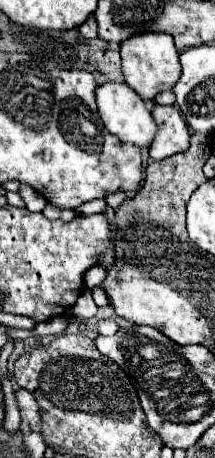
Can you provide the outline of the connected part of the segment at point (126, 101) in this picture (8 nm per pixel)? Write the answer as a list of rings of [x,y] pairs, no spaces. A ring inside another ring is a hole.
[[[102,83],[96,87],[96,105],[98,105],[100,119],[104,121],[104,127],[112,135],[116,135],[124,143],[132,143],[138,147],[150,147],[156,135],[156,125],[154,125],[152,115],[144,107],[144,101],[134,89],[130,89],[126,83]]]

